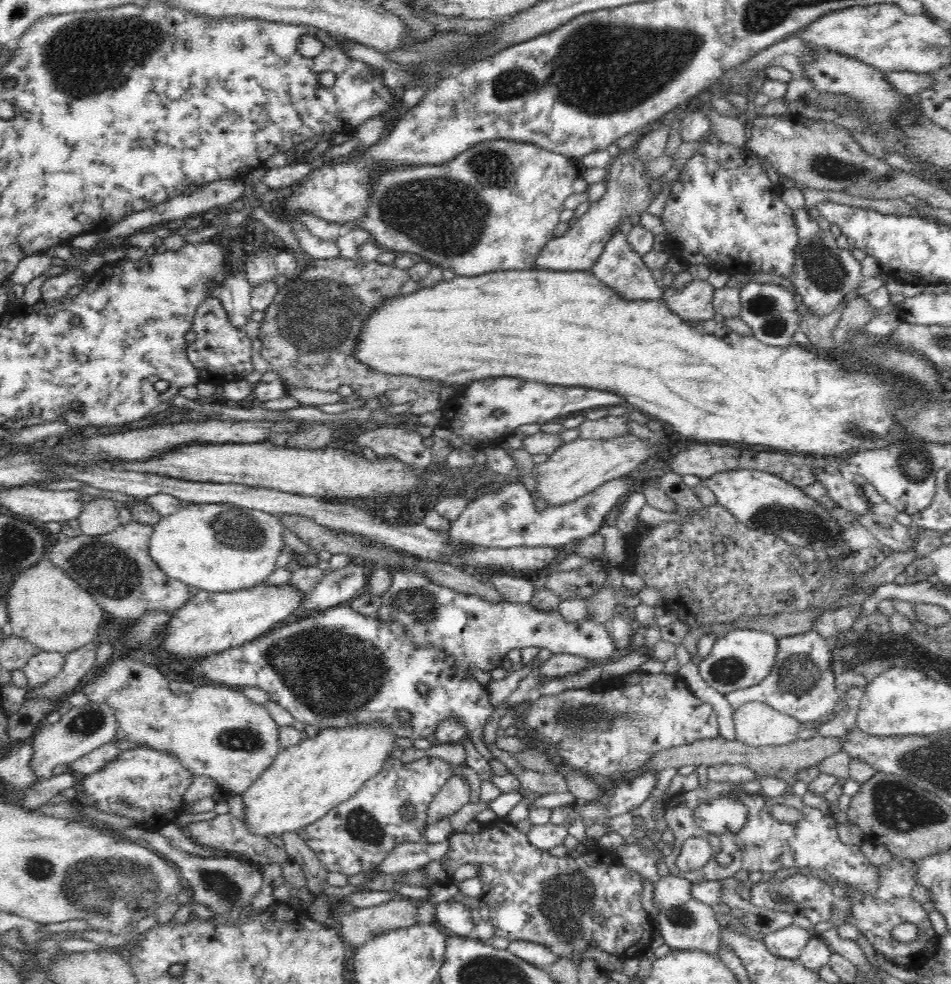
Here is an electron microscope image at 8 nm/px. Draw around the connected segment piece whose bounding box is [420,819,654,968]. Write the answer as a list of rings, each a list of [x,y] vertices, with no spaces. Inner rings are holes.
[[[514,819],[504,820],[504,825],[492,824],[492,828],[483,828],[478,834],[453,832],[449,836],[449,851],[441,858],[426,864],[420,872],[432,882],[432,885],[447,883],[463,864],[480,867],[481,879],[486,904],[489,906],[488,918],[495,929],[495,937],[512,941],[530,941],[550,948],[558,957],[566,956],[580,965],[583,953],[594,943],[596,948],[611,955],[622,956],[629,948],[645,948],[651,945],[653,931],[652,919],[642,908],[644,878],[618,860],[616,854],[607,849],[598,851],[598,857],[584,854],[577,858],[550,855],[549,850],[536,848],[530,843],[527,834],[515,827]],[[603,915],[605,921],[593,922],[593,917]]]

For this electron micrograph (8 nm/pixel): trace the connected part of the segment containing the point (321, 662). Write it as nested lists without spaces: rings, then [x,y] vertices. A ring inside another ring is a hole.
[[[349,604],[338,605],[323,611],[314,612],[306,616],[291,619],[290,621],[284,621],[274,629],[271,629],[266,635],[256,637],[254,640],[242,643],[240,646],[227,648],[225,651],[208,655],[205,657],[198,657],[198,660],[192,660],[190,666],[194,668],[196,678],[206,678],[208,684],[220,684],[220,686],[256,686],[256,688],[262,688],[264,692],[268,692],[270,700],[278,703],[284,710],[288,711],[295,720],[299,720],[305,724],[310,724],[313,727],[317,727],[319,730],[323,728],[344,728],[351,727],[356,723],[369,723],[370,721],[380,721],[382,725],[388,725],[388,729],[400,738],[428,738],[430,734],[435,732],[437,724],[449,719],[450,717],[456,717],[460,723],[464,723],[466,727],[466,734],[468,740],[472,741],[475,748],[486,760],[492,760],[493,756],[490,754],[488,748],[484,744],[483,728],[484,725],[492,719],[492,714],[495,710],[494,705],[491,703],[489,692],[486,686],[477,682],[472,674],[464,673],[456,669],[456,663],[454,658],[441,648],[435,646],[420,646],[418,648],[407,636],[403,626],[400,626],[396,622],[376,620],[370,616],[362,615],[354,611]],[[424,682],[429,686],[429,691],[426,695],[422,696],[418,693],[416,685]],[[396,710],[407,710],[412,715],[412,720],[407,725],[400,725],[396,721]]]

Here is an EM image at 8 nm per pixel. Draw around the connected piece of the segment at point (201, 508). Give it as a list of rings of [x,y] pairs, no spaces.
[[[220,502],[220,504],[190,504],[179,507],[175,514],[164,516],[154,525],[148,548],[154,562],[170,579],[196,586],[200,591],[234,592],[266,582],[276,570],[276,562],[284,544],[284,529],[278,515]]]

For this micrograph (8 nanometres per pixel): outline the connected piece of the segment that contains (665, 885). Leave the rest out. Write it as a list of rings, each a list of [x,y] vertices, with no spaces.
[[[671,873],[658,880],[654,890],[654,903],[660,905],[657,920],[660,922],[661,936],[672,951],[698,950],[718,955],[721,948],[721,927],[716,920],[717,914],[710,906],[692,897],[692,888],[690,880]]]

